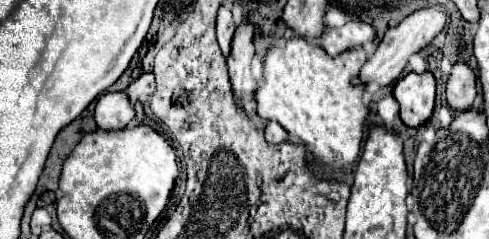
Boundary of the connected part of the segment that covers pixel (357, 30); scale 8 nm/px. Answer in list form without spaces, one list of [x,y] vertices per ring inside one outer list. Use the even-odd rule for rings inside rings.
[[[351,21],[343,27],[333,27],[333,29],[325,29],[319,37],[319,45],[329,53],[329,55],[337,55],[345,49],[353,49],[353,47],[361,47],[369,41],[375,39],[375,29],[363,21]]]

